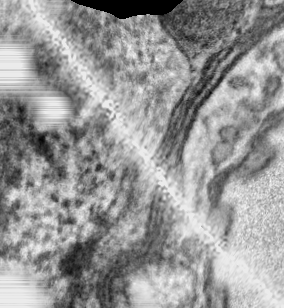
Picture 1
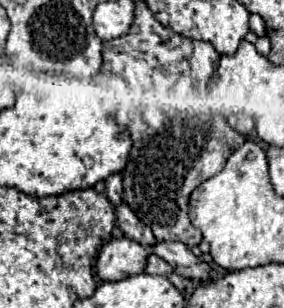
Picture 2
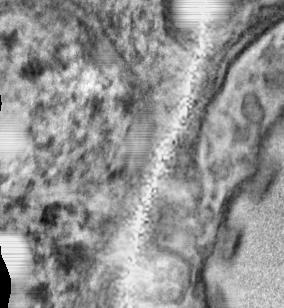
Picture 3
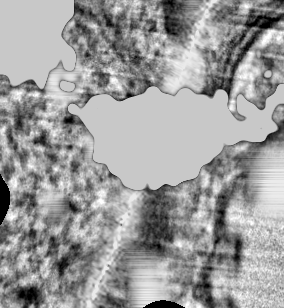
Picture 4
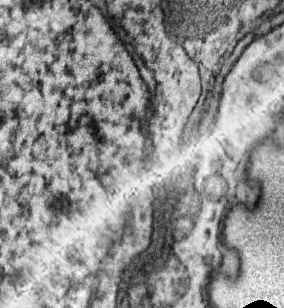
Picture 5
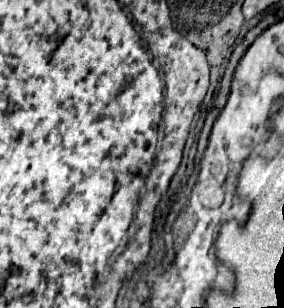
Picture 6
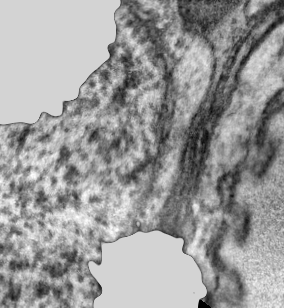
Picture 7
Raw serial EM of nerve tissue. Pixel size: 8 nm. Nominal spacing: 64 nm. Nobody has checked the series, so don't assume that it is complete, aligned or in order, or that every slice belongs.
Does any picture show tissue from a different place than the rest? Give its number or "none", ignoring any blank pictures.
2

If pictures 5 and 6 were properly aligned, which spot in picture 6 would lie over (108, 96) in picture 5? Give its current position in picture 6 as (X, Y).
(114, 91)

